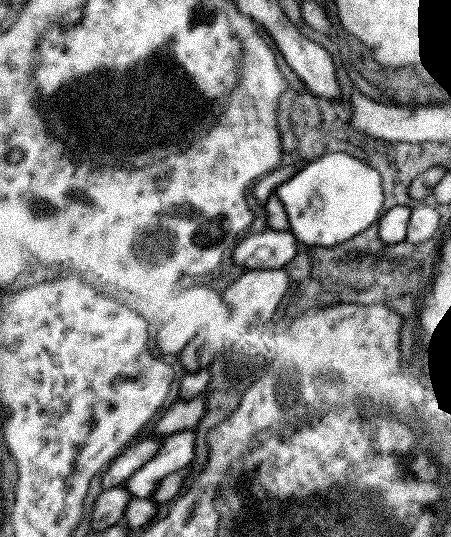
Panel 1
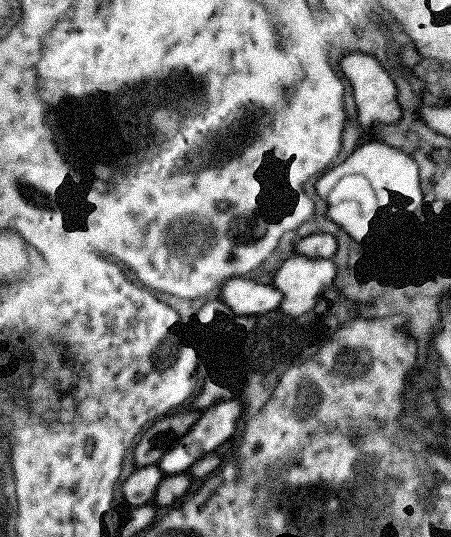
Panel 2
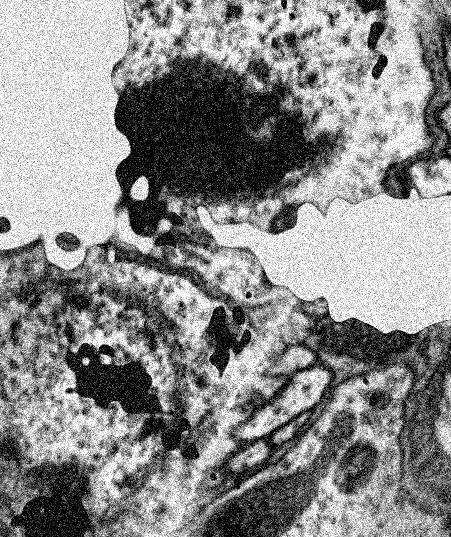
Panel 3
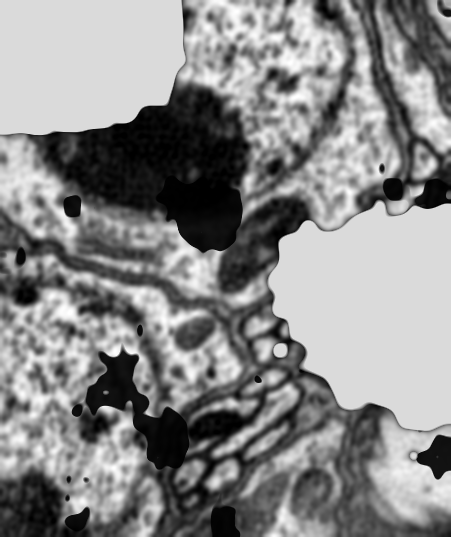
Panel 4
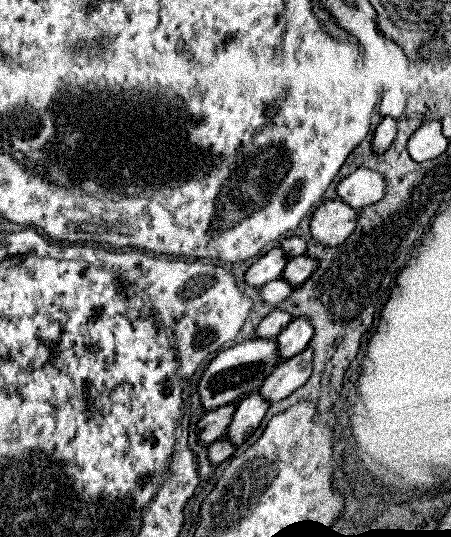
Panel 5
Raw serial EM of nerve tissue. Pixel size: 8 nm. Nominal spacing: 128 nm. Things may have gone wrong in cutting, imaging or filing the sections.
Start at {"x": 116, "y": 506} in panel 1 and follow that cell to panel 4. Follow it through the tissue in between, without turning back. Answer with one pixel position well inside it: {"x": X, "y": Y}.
{"x": 191, "y": 472}

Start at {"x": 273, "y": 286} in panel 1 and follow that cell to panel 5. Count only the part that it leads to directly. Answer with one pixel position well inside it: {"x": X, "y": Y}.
{"x": 336, "y": 222}

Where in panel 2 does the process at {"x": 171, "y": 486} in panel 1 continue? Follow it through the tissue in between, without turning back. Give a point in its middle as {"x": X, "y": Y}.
{"x": 207, "y": 465}

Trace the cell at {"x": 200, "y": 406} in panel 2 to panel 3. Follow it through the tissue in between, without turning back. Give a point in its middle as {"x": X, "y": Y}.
{"x": 299, "y": 358}

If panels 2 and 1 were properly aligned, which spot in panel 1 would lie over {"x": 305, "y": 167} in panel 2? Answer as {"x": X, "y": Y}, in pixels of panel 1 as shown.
{"x": 270, "y": 171}

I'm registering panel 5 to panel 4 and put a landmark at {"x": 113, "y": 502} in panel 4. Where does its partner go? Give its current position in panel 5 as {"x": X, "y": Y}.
{"x": 122, "y": 476}

